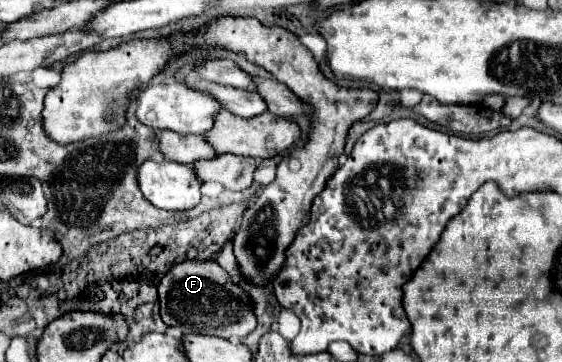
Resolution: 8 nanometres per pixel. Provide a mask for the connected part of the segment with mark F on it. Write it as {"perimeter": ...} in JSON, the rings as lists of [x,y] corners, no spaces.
{"perimeter":[[[183,260],[177,266],[173,266],[161,278],[161,282],[157,286],[163,322],[167,326],[177,326],[183,334],[211,334],[211,336],[219,336],[219,338],[243,338],[243,336],[247,336],[257,326],[253,306],[251,306],[249,296],[241,288],[231,286],[231,290],[227,290],[229,278],[231,276],[221,266],[217,266],[217,262],[213,262],[213,260]]]}

